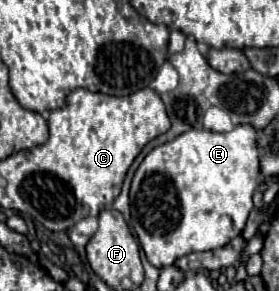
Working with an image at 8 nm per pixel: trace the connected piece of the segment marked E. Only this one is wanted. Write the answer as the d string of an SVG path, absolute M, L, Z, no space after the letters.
M240 124L226 134L210 132L204 127L192 128L180 134L180 138L174 138L148 152L148 156L138 166L130 186L132 228L138 234L148 262L156 268L172 266L178 258L190 252L216 250L238 236L246 226L250 210L254 208L252 194L260 182L258 158L260 152L256 146L256 130L248 124Z

